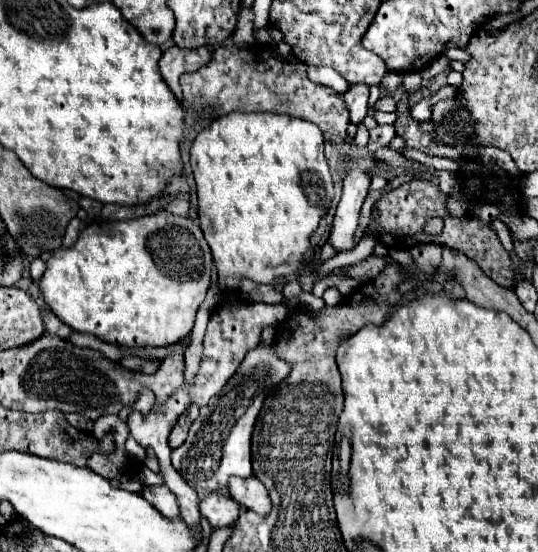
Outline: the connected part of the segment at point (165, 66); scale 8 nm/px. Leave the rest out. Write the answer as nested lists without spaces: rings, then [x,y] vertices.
[[[178,46],[168,48],[162,58],[160,58],[160,72],[166,80],[166,84],[172,88],[172,92],[182,98],[182,90],[178,84],[178,78],[186,72],[196,72],[202,66],[210,62],[212,54],[208,48],[198,48],[198,50],[184,50]]]

